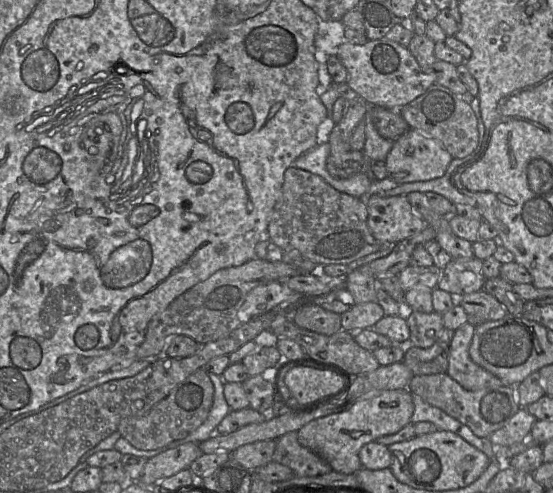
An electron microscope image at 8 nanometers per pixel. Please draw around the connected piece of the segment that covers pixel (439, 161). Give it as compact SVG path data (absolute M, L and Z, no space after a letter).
M409 129L393 141L384 163L387 177L404 184L444 176L452 159L438 141Z

